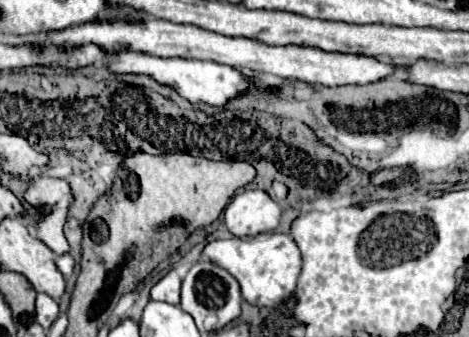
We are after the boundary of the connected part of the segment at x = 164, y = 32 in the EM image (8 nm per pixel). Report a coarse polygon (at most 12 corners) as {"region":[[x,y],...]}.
{"region":[[163,19],[77,25],[45,43],[193,57],[327,87],[399,65],[309,45],[273,47]]}

